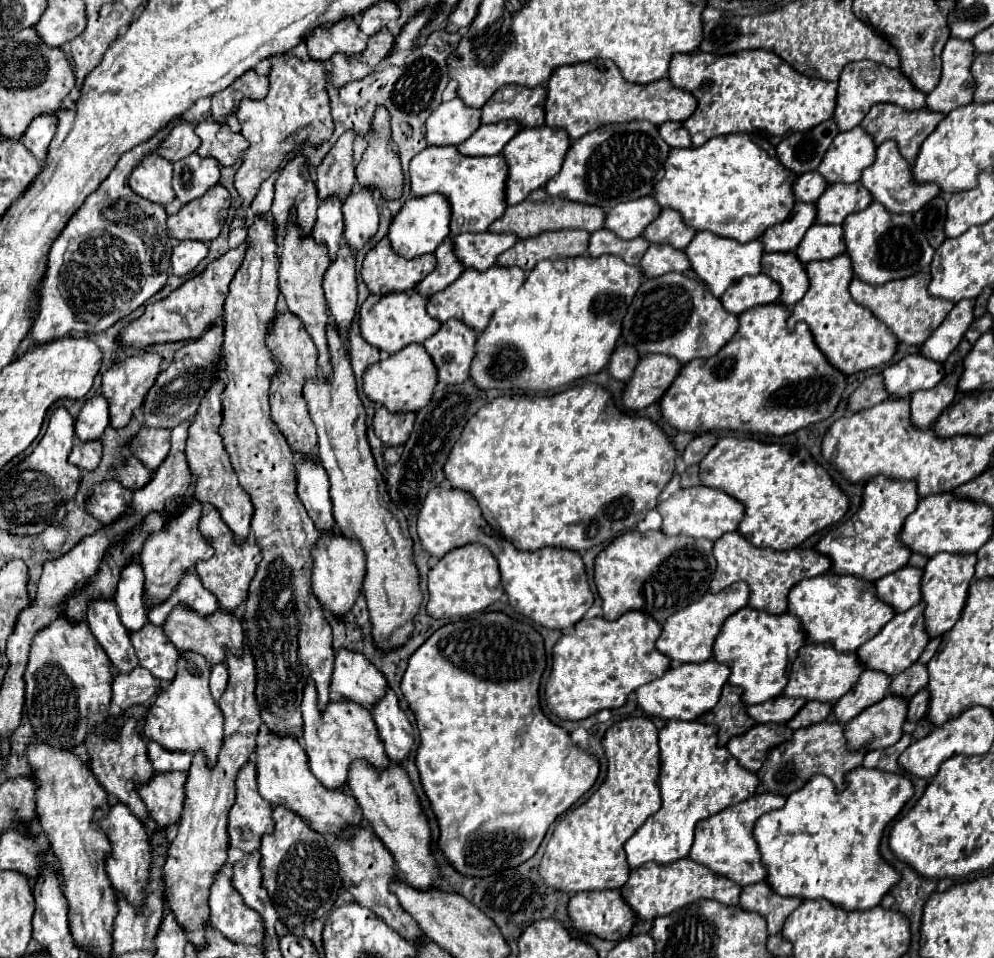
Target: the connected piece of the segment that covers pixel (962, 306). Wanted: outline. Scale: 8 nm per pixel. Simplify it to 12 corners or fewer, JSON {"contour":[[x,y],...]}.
{"contour":[[959,301],[919,353],[943,363],[973,321],[973,303]]}

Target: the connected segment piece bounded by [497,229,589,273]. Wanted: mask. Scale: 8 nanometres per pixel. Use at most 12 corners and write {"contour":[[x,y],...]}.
{"contour":[[549,231],[497,257],[499,267],[585,255],[589,233]]}

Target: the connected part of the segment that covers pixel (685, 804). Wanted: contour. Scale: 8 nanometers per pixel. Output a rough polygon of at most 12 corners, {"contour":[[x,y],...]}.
{"contour":[[717,729],[659,731],[661,809],[625,843],[627,863],[687,857],[695,823],[759,785]]}

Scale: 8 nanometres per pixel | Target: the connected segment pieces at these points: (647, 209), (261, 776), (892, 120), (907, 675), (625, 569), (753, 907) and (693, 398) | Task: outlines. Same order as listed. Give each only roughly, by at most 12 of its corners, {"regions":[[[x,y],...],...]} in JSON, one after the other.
{"regions":[[[651,197],[605,213],[605,229],[635,239],[661,207]],[[293,735],[257,747],[259,793],[339,835],[361,825],[357,801],[309,769]],[[877,103],[861,121],[875,145],[895,141],[913,165],[945,115]],[[913,663],[893,677],[889,691],[901,699],[927,685],[927,669]],[[652,509],[595,557],[603,617],[659,625],[699,601],[713,543]],[[765,881],[741,889],[739,907],[759,913],[769,935],[801,905],[777,897]],[[781,303],[741,313],[659,401],[687,433],[831,417],[845,375]]]}

